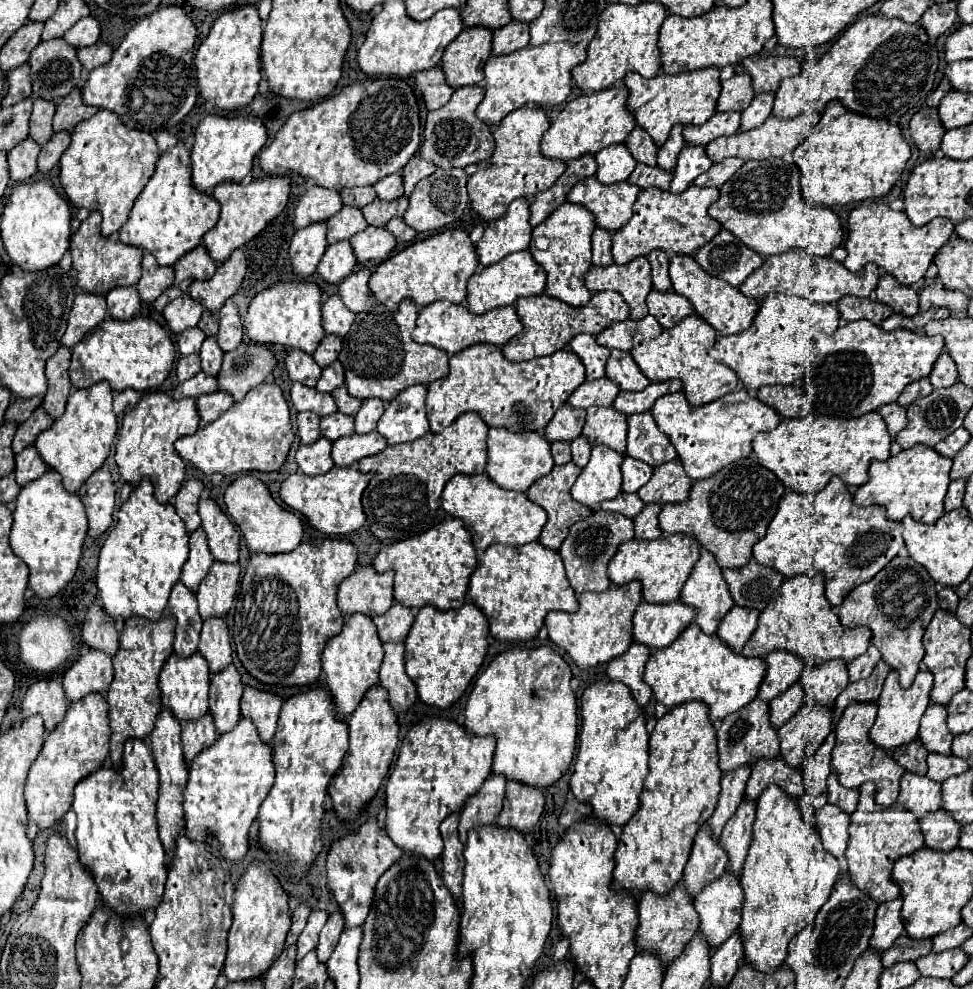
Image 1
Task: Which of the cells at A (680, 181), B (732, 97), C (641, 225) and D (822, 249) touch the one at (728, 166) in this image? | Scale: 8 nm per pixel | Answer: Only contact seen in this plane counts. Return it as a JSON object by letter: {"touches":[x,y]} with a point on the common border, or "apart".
{"A":{"touches":[702,172]},"B":"apart","C":{"touches":[706,185]},"D":{"touches":[732,174]}}

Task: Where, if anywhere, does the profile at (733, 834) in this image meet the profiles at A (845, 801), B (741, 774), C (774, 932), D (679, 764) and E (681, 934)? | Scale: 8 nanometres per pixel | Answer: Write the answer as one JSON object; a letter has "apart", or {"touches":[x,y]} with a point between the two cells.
{"A":"apart","B":{"touches":[730,817]},"C":{"touches":[750,840]},"D":"apart","E":"apart"}

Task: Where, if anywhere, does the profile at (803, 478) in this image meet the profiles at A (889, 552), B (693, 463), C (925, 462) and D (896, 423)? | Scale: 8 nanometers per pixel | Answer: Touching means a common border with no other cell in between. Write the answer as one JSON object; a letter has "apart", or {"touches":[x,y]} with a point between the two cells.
{"A":{"touches":[823,487]},"B":{"touches":[763,431]},"C":{"touches":[868,470]},"D":{"touches":[885,423]}}

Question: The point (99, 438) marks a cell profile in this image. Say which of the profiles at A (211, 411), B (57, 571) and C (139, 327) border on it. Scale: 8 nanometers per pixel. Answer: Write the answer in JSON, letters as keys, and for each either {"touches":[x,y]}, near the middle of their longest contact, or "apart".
{"A":"apart","B":{"touches":[62,480]},"C":{"touches":[95,383]}}

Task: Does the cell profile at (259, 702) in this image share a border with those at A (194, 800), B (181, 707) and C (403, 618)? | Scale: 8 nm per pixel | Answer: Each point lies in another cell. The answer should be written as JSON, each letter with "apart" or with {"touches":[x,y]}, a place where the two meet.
{"A":{"touches":[256,729]},"B":"apart","C":"apart"}

